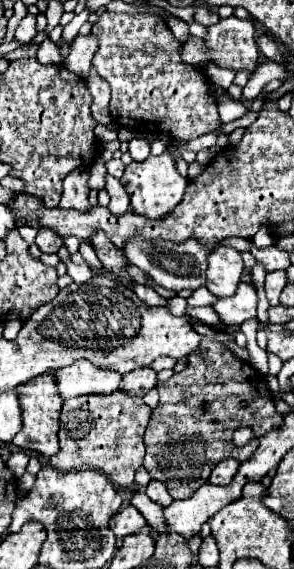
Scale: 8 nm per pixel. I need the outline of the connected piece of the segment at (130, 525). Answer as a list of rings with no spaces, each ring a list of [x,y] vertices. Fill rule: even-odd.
[[[124,506],[120,512],[116,512],[110,520],[110,528],[118,538],[118,546],[122,544],[122,538],[128,534],[138,534],[148,528],[148,522],[134,506]]]

